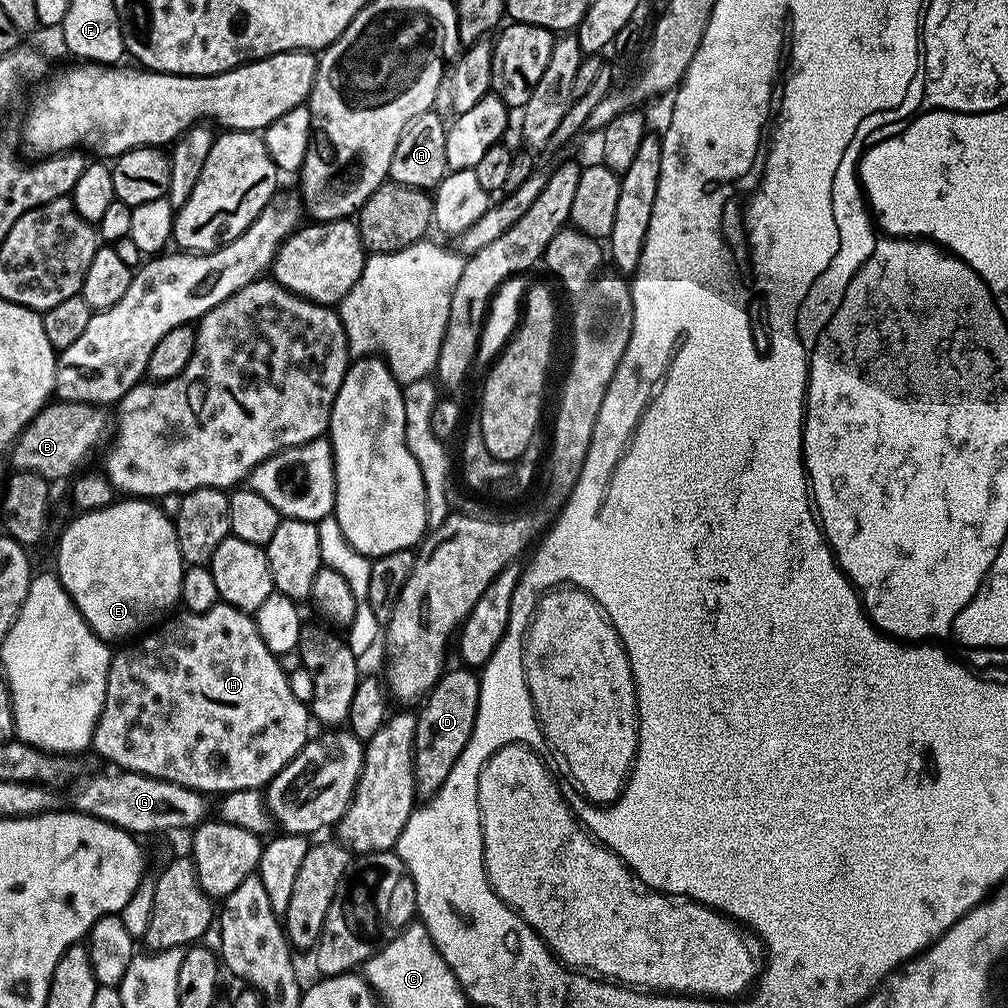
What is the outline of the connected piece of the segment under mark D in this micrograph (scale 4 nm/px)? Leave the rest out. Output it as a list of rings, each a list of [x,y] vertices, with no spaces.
[[[467,666],[449,667],[439,682],[432,687],[416,717],[416,733],[412,747],[412,773],[416,779],[416,794],[420,798],[431,798],[446,782],[454,762],[462,754],[478,714],[480,701],[480,678]]]

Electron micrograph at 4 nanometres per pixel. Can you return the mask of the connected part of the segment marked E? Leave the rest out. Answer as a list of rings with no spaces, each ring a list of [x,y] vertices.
[[[120,498],[105,508],[80,512],[77,517],[77,520],[72,520],[65,526],[64,533],[60,536],[54,572],[70,594],[82,618],[86,618],[90,630],[94,630],[94,634],[101,640],[113,642],[112,640],[127,641],[155,629],[173,611],[171,608],[180,604],[186,567],[178,550],[178,534],[173,517],[164,513],[159,503],[148,498]]]

